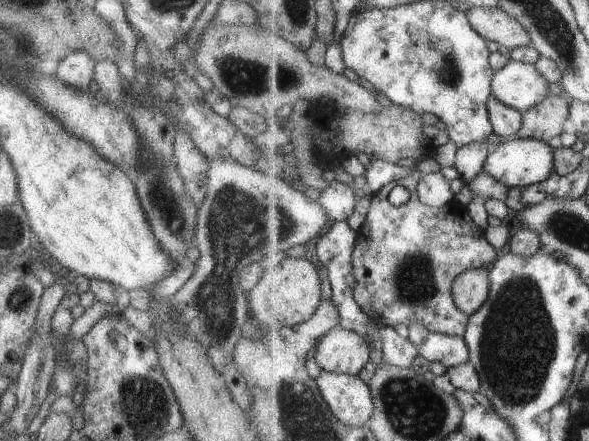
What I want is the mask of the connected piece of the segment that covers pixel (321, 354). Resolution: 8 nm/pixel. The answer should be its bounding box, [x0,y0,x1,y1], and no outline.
[313,327,374,376]

